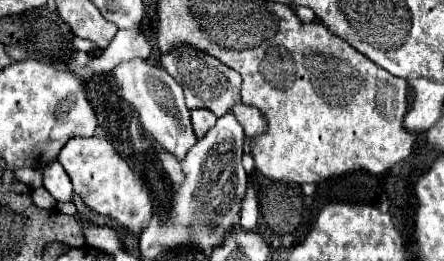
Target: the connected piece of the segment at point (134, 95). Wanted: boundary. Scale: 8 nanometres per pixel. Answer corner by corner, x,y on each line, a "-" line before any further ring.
135,58
129,62
123,62
111,70
113,80
121,88
121,96
125,102
129,102
135,112
139,114
145,130
171,154
175,154
179,160
185,158
189,148
197,142
193,128
191,128
191,118
189,118
189,108
185,106
183,98
183,88
161,68
155,64
149,64
143,58

